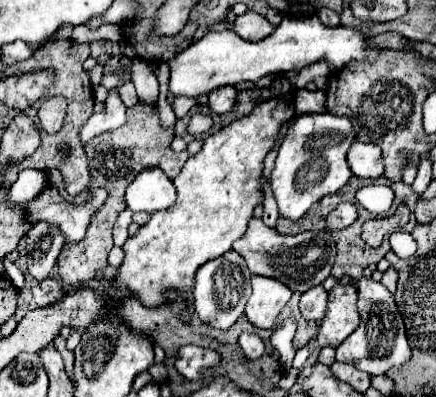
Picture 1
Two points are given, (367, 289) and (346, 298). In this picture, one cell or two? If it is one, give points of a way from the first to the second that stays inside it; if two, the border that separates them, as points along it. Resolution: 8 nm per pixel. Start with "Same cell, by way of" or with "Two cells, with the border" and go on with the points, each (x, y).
Two cells, with the border (335, 349), (355, 329), (358, 329), (361, 324), (361, 313), (358, 308), (358, 291), (355, 283)

